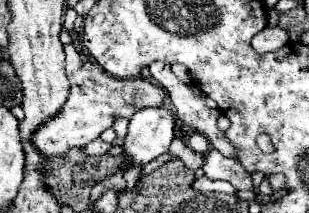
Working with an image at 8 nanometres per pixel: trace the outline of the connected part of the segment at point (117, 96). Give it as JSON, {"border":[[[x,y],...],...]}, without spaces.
{"border":[[[73,44],[64,46],[65,71],[70,80],[70,96],[68,102],[64,104],[64,110],[56,114],[56,118],[50,118],[36,130],[32,136],[32,144],[40,152],[50,152],[52,156],[62,156],[70,148],[76,146],[86,146],[92,140],[96,140],[106,128],[114,124],[114,118],[124,116],[132,118],[142,108],[148,106],[162,106],[164,104],[164,90],[154,86],[148,80],[136,78],[136,80],[116,80],[110,78],[98,64],[88,64],[82,62]]]}

